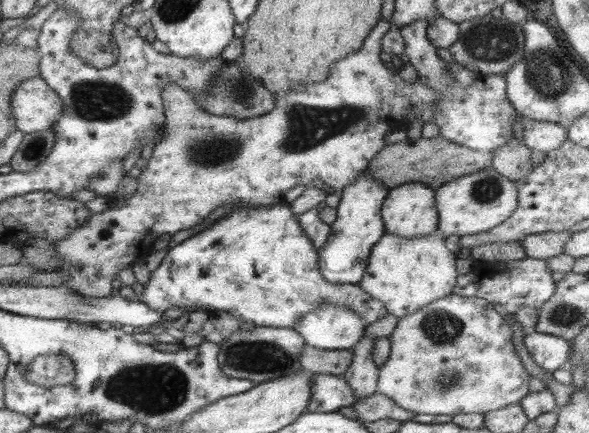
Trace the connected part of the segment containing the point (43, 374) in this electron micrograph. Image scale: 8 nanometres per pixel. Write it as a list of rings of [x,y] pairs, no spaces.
[[[66,354],[38,356],[24,368],[26,381],[38,383],[42,387],[55,388],[75,379],[74,362]]]

